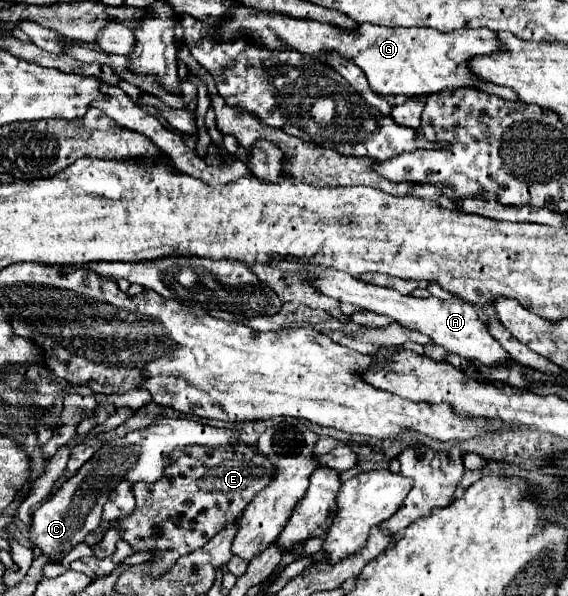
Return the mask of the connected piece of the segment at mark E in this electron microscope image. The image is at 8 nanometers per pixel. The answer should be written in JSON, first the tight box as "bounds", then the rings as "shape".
{"bounds":[117,440,275,578],"shape":[[[233,440],[227,448],[185,446],[181,450],[173,450],[169,454],[169,460],[171,462],[165,466],[159,482],[153,484],[135,482],[131,486],[137,506],[129,516],[121,516],[117,520],[117,528],[121,530],[121,540],[125,540],[133,548],[133,552],[155,554],[151,560],[147,560],[149,566],[145,566],[143,570],[143,574],[149,578],[161,578],[175,566],[175,562],[181,556],[199,550],[199,546],[205,546],[217,532],[233,524],[243,514],[251,498],[263,488],[267,488],[267,484],[275,476],[275,466],[269,462],[269,458],[261,454],[255,446],[247,446],[239,440]]]}

